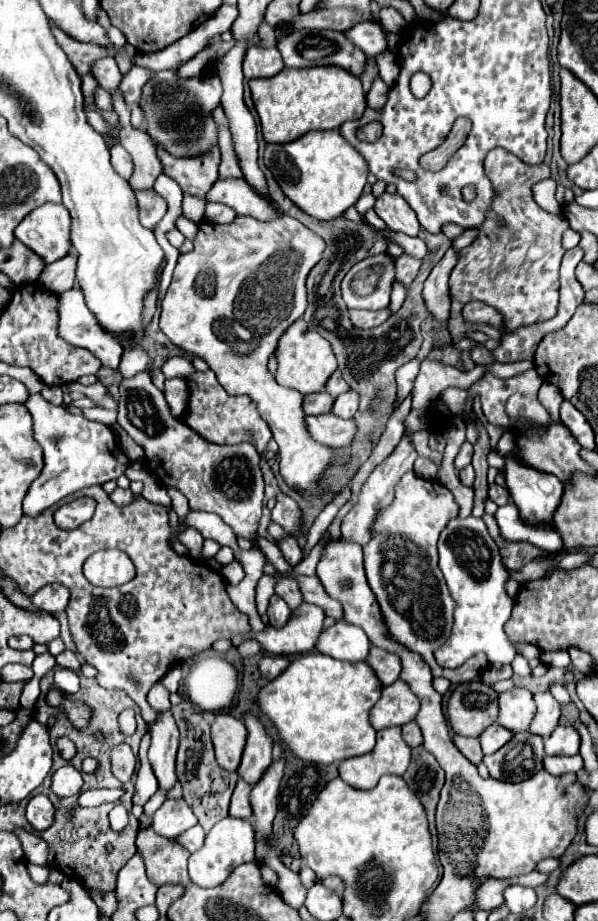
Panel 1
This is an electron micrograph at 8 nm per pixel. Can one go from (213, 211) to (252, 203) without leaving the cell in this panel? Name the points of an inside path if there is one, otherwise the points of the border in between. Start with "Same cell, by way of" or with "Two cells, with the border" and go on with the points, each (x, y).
Two cells, with the border (206, 201), (224, 203), (226, 206), (231, 207), (231, 209), (233, 209), (233, 211), (235, 211), (235, 213), (238, 216)

